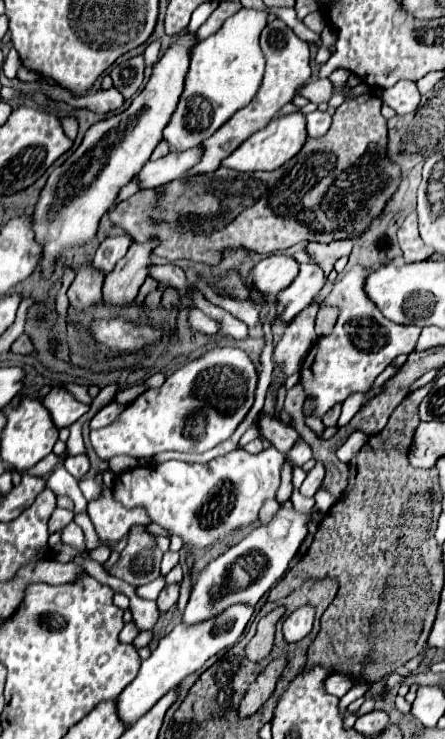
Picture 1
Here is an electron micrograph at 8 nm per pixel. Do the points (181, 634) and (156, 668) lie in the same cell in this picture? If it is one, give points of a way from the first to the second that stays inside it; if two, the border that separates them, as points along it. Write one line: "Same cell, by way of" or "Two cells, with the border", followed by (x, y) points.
Same cell, by way of (178, 658)

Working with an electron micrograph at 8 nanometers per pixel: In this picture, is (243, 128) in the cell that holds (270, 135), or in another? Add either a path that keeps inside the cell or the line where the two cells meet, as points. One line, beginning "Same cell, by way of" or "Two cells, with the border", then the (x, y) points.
Two cells, with the border (221, 166), (222, 161), (240, 147), (250, 135), (263, 129), (274, 117), (279, 116)

